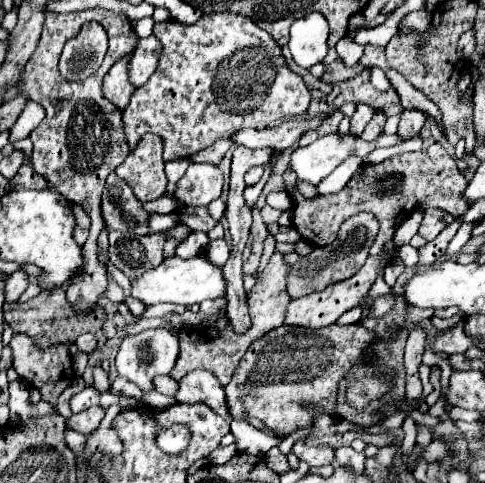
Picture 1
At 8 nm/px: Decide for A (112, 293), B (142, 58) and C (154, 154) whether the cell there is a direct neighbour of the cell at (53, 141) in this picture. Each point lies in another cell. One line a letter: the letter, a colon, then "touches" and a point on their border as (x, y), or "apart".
A: touches (107, 280)
B: touches (135, 47)
C: touches (122, 162)

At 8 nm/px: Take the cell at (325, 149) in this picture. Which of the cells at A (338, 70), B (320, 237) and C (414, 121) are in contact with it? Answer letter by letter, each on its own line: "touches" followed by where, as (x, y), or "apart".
A: apart
B: touches (294, 173)
C: touches (399, 137)

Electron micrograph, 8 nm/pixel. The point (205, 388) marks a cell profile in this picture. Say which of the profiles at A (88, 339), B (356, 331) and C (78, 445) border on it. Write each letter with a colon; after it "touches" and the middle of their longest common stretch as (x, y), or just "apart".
A: apart
B: touches (226, 402)
C: apart

